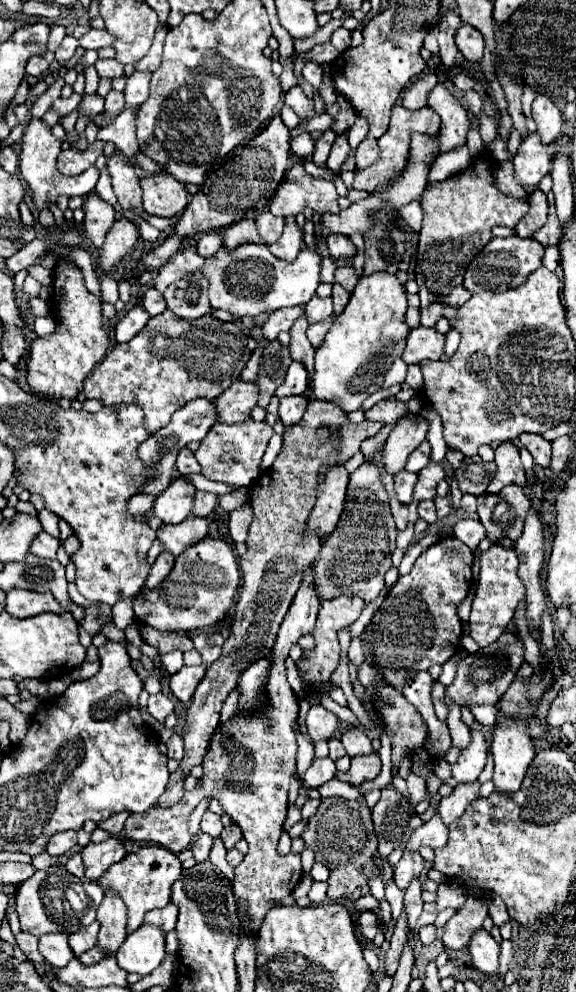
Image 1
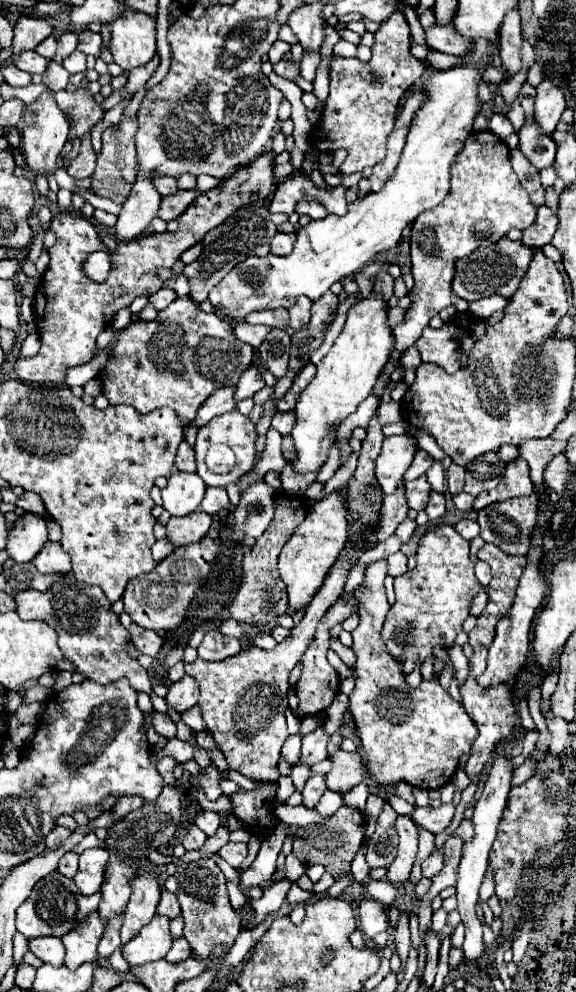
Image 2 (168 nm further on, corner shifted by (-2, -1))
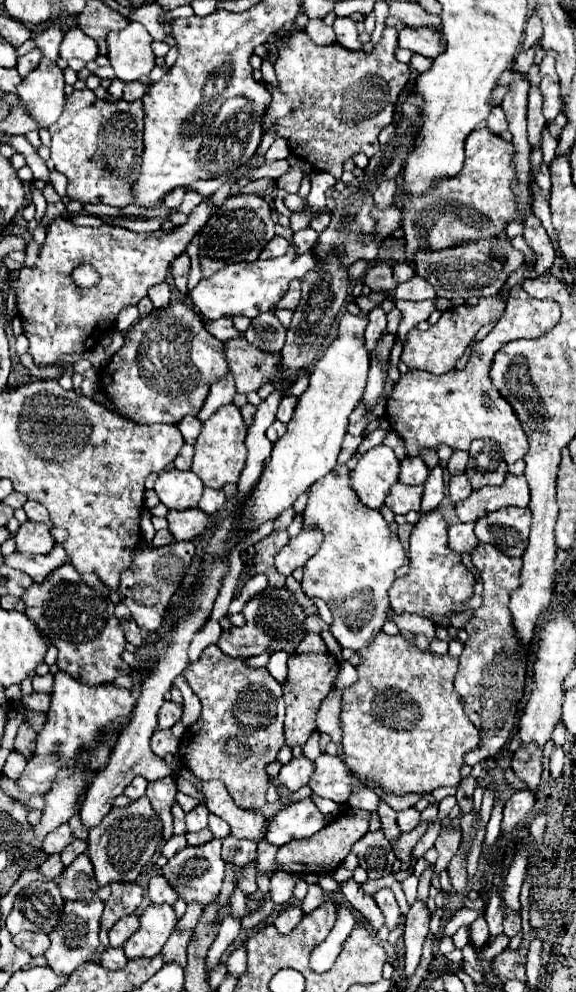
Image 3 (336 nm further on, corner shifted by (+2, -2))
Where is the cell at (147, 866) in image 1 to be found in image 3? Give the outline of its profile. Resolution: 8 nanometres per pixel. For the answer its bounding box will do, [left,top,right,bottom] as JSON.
[109,914,139,946]

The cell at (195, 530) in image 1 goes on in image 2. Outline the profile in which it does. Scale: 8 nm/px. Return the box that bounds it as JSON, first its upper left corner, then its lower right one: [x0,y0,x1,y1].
[167,511,211,545]

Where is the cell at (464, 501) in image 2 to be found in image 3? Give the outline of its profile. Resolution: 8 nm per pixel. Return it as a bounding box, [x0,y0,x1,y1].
[449,474,471,504]

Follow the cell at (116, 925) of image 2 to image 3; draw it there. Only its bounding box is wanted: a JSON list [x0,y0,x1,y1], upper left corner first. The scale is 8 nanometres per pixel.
[101,882,143,932]

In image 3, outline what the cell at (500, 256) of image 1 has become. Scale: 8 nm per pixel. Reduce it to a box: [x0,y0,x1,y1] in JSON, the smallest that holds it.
[415,236,523,298]

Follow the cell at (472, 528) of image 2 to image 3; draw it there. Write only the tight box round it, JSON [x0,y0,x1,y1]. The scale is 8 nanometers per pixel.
[449,524,477,554]

